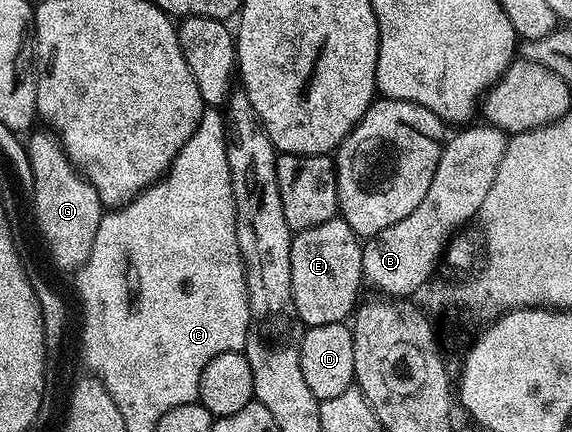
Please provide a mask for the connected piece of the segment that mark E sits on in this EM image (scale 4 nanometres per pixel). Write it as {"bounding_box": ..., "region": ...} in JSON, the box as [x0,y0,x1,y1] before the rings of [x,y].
{"bounding_box":[291,218,363,328],"region":[[[334,218],[327,222],[319,222],[319,226],[311,226],[307,230],[296,233],[291,242],[291,294],[295,298],[295,310],[299,314],[305,328],[327,326],[328,324],[344,324],[354,315],[358,307],[357,295],[363,289],[363,244],[347,226],[347,222]]]}

